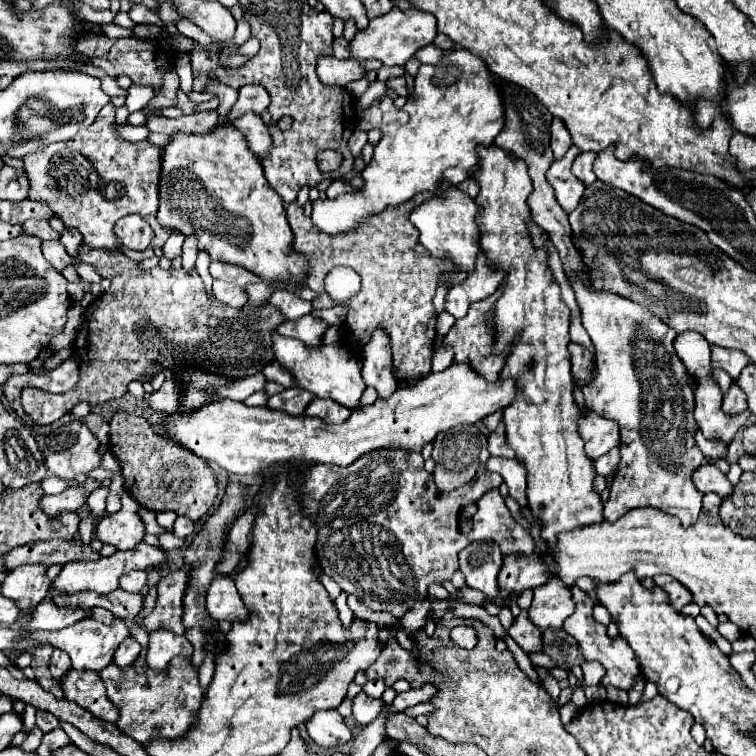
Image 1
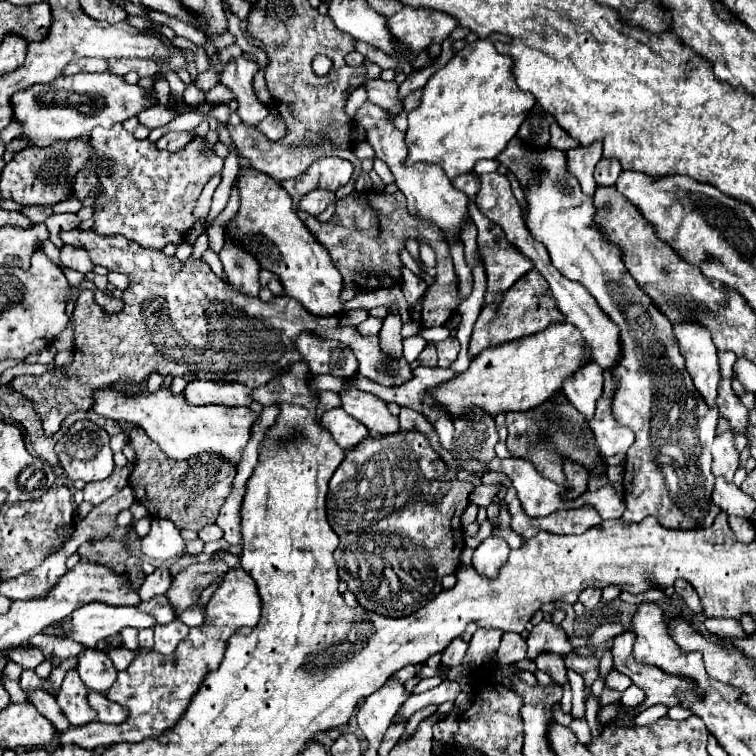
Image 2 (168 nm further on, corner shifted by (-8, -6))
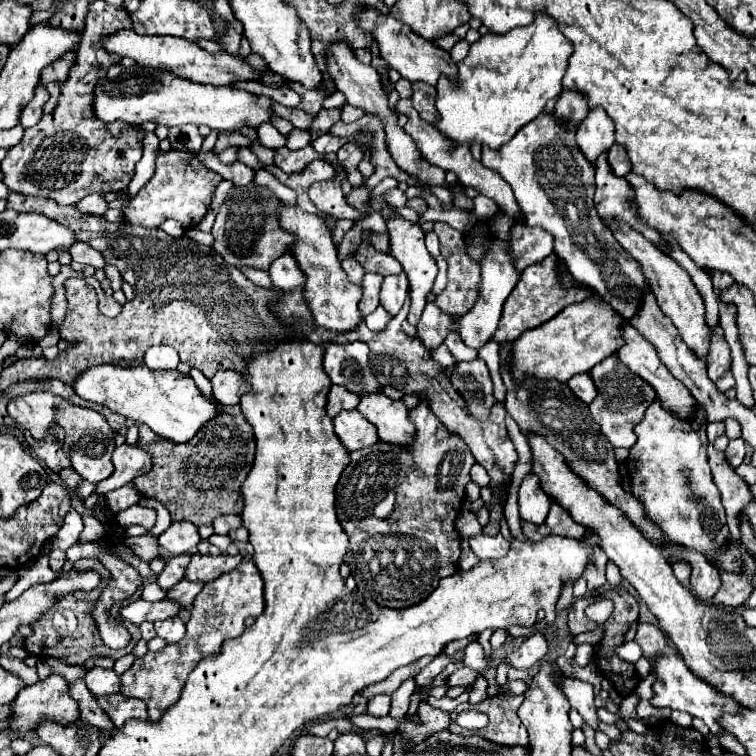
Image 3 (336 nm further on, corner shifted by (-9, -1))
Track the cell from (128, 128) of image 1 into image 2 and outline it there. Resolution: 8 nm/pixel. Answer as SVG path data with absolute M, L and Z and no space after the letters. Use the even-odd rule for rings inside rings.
M169 132L169 134L165 134L165 136L157 142L157 148L167 150L167 152L179 152L179 150L183 150L193 138L195 138L193 132Z

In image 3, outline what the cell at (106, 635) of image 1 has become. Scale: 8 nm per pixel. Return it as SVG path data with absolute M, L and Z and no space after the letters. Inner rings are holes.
M92 667L86 671L84 677L88 689L100 697L100 695L112 695L120 691L120 679L114 673L114 669L104 669L104 667Z

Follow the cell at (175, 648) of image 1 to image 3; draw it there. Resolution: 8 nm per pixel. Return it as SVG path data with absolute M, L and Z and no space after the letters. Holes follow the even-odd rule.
M180 617L166 619L166 621L156 621L154 629L156 629L156 635L162 637L166 643L178 643L186 633L186 627L180 621Z

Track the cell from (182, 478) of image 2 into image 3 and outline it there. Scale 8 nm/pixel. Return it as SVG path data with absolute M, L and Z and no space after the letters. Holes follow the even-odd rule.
M222 413L216 419L212 419L212 423L208 423L208 425L210 427L200 429L184 445L156 437L148 427L140 425L140 441L138 441L138 447L144 447L144 451L148 451L152 455L152 469L146 475L134 479L134 487L138 489L138 493L144 497L158 499L170 511L174 521L192 521L196 527L210 525L212 519L216 519L218 515L226 515L226 513L240 515L240 511L242 511L240 487L254 461L254 435L252 435L252 427L244 419L244 415L232 417L228 413Z

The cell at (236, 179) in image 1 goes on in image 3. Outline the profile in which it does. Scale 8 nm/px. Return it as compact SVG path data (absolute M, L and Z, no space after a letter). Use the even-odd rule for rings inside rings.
M280 203L278 207L280 217L280 229L292 233L296 239L288 247L292 257L296 259L298 267L302 269L306 277L306 285L302 287L304 301L314 317L314 323L320 327L326 327L330 331L350 331L356 327L356 323L362 321L358 313L358 301L362 299L362 287L348 281L344 269L340 267L340 259L332 241L332 233L326 227L324 219L320 215L310 215L300 211L294 205Z

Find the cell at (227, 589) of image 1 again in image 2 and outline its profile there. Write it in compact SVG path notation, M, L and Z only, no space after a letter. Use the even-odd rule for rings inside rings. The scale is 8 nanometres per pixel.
M231 568L207 604L203 626L199 626L197 630L191 628L183 644L179 644L171 656L141 652L127 670L117 674L117 680L109 688L107 696L113 702L127 706L131 712L131 720L117 726L91 722L81 728L67 728L63 734L59 734L59 742L79 744L85 750L95 750L117 742L141 742L145 738L159 738L181 718L187 704L191 702L191 696L195 696L195 692L199 690L203 676L218 668L219 662L223 660L227 640L241 626L253 628L259 622L259 616L261 598L255 588L255 580L251 580L251 576L243 568Z

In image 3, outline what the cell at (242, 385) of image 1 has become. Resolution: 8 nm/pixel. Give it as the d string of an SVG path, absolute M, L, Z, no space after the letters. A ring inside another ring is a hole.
M218 371L212 379L212 395L224 405L238 405L240 397L248 387L244 387L244 379L238 371Z

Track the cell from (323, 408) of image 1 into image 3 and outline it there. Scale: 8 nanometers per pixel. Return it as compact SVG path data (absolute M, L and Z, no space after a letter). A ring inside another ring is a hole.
M340 411L340 415L334 417L334 429L338 439L348 451L358 451L362 447L370 447L378 441L376 427L368 423L358 411Z

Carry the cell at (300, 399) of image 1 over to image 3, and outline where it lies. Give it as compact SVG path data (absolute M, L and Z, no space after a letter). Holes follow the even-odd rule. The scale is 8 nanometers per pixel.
M332 385L330 387L330 393L328 393L328 405L326 405L326 411L330 417L334 417L338 411L342 409L356 409L360 397L352 391L348 391L346 387L336 387Z

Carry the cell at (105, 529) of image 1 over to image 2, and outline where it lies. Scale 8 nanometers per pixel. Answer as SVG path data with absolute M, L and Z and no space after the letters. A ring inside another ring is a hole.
M155 518L151 532L141 540L141 550L153 560L169 560L185 554L185 540L171 520Z

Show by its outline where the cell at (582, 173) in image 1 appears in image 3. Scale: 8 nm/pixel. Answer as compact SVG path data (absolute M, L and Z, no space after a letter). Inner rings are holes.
M614 143L610 149L608 149L608 163L610 163L610 169L616 177L624 177L626 173L630 173L630 163L628 163L628 155L624 151L624 147L620 147L618 143Z

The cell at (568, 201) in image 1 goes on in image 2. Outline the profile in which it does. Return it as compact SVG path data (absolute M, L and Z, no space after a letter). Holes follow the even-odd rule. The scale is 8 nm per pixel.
M593 142L589 146L577 146L567 150L569 172L573 172L585 194L593 194L597 182L593 178L593 168L601 160L601 142Z

